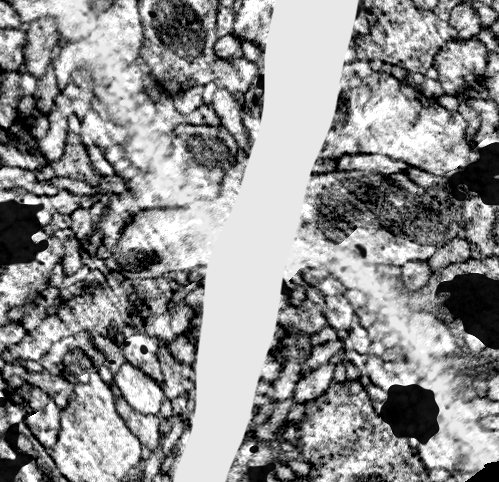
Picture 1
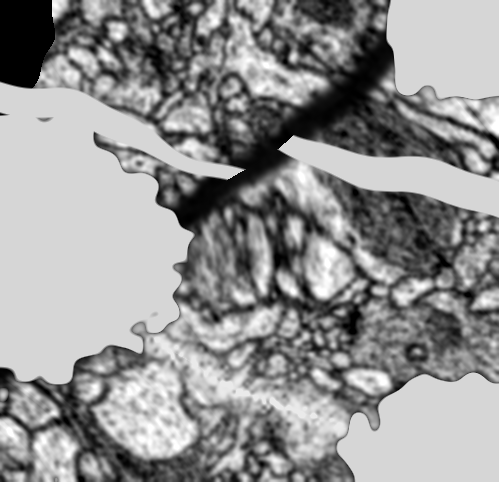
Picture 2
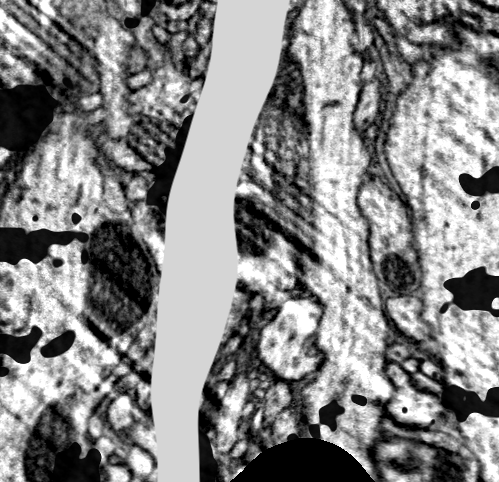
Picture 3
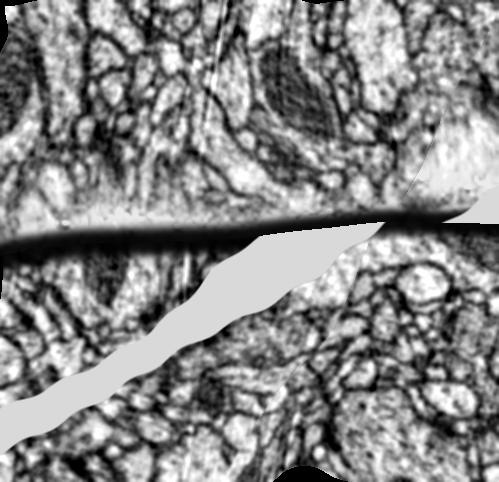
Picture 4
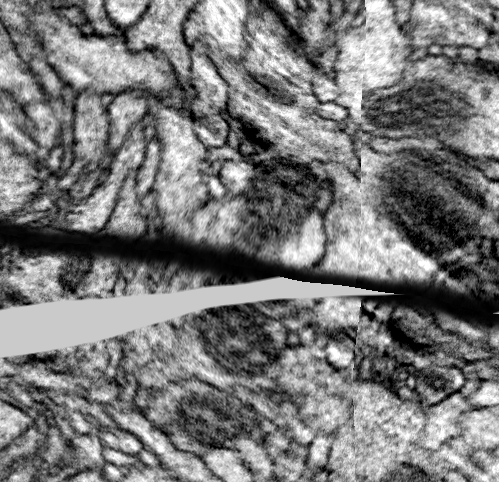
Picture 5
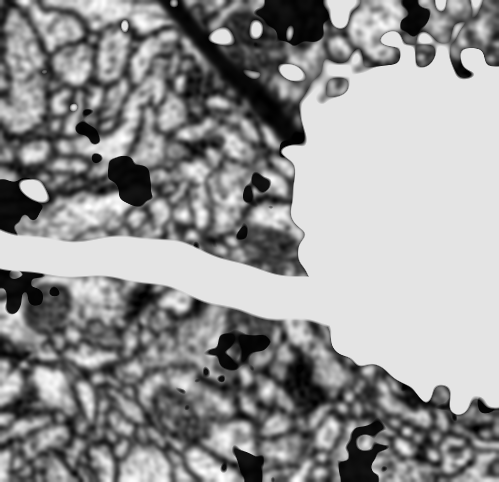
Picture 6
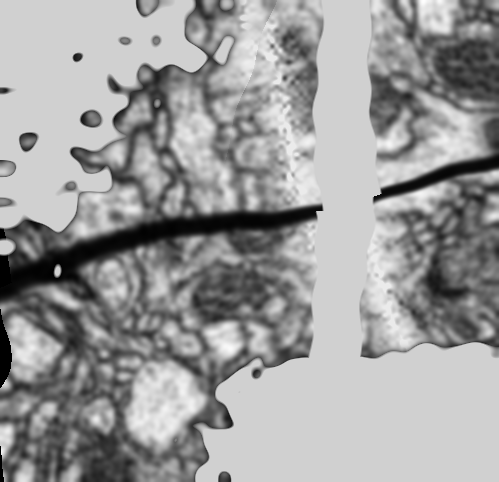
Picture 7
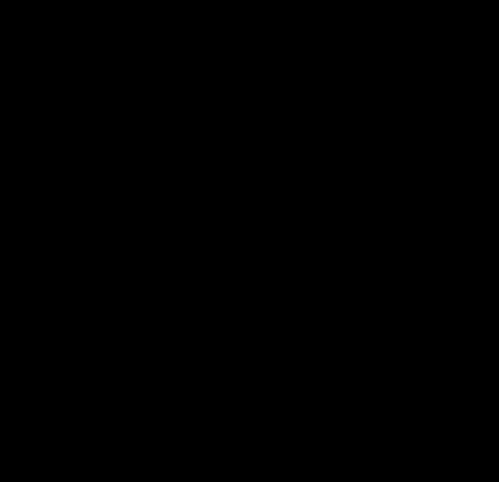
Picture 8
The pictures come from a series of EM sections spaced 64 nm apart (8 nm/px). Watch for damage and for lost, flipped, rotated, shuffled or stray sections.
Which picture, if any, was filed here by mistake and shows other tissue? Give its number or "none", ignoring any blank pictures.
3

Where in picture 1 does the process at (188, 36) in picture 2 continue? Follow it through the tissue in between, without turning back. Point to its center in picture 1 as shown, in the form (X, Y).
(46, 95)

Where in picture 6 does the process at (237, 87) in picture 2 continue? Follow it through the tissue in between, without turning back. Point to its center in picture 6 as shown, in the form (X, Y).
(172, 114)

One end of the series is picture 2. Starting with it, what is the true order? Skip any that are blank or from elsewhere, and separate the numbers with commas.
2, 4, 1, 6, 5, 7

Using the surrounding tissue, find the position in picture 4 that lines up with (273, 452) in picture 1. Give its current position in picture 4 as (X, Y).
(314, 430)

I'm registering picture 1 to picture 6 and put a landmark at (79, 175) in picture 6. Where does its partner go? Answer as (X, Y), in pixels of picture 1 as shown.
(12, 169)

